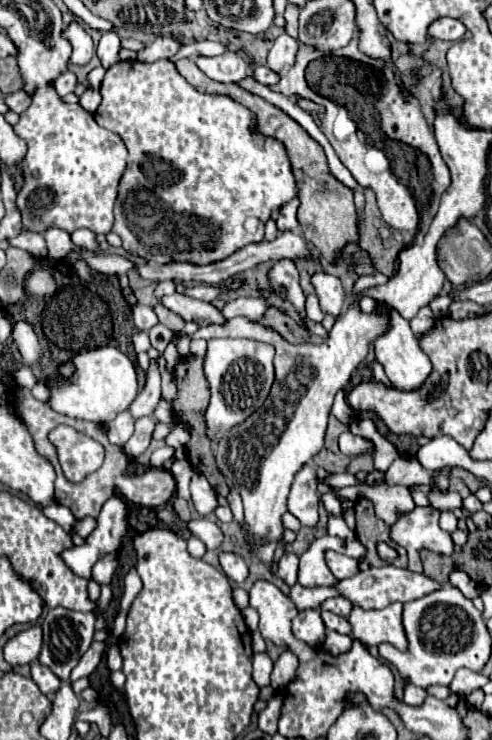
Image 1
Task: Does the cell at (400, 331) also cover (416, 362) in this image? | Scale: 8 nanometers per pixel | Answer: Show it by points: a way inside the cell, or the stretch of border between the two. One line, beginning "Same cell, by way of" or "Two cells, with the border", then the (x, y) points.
Same cell, by way of (408, 339)

